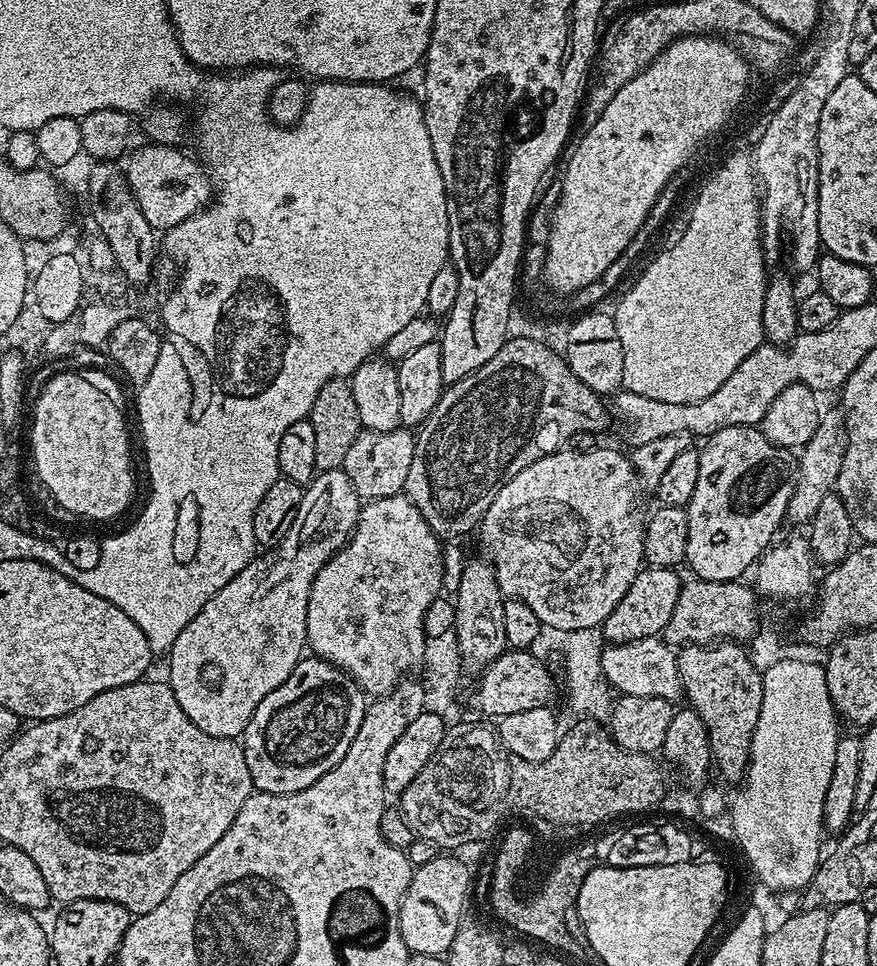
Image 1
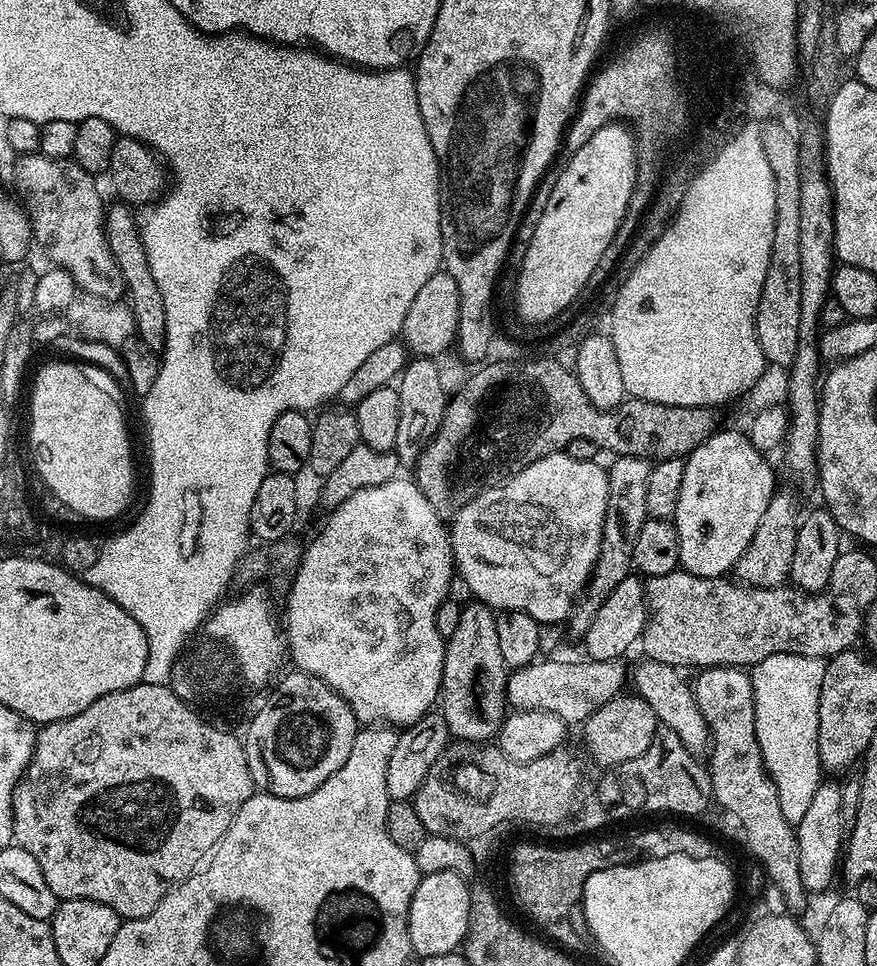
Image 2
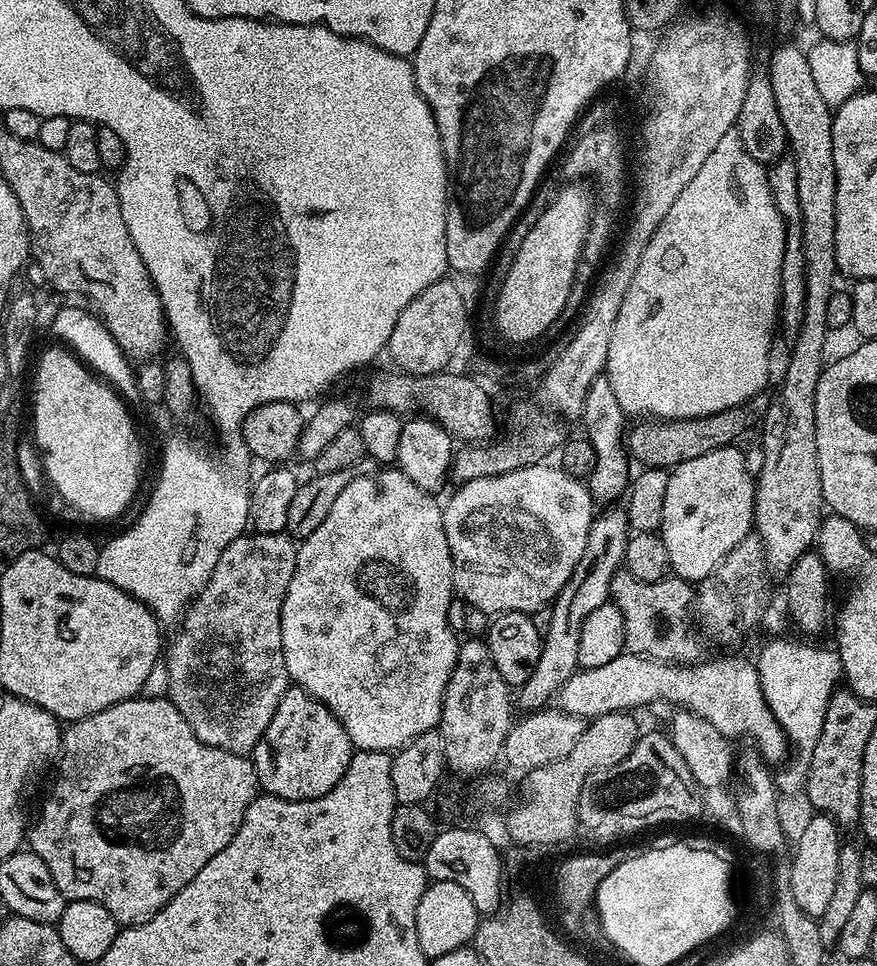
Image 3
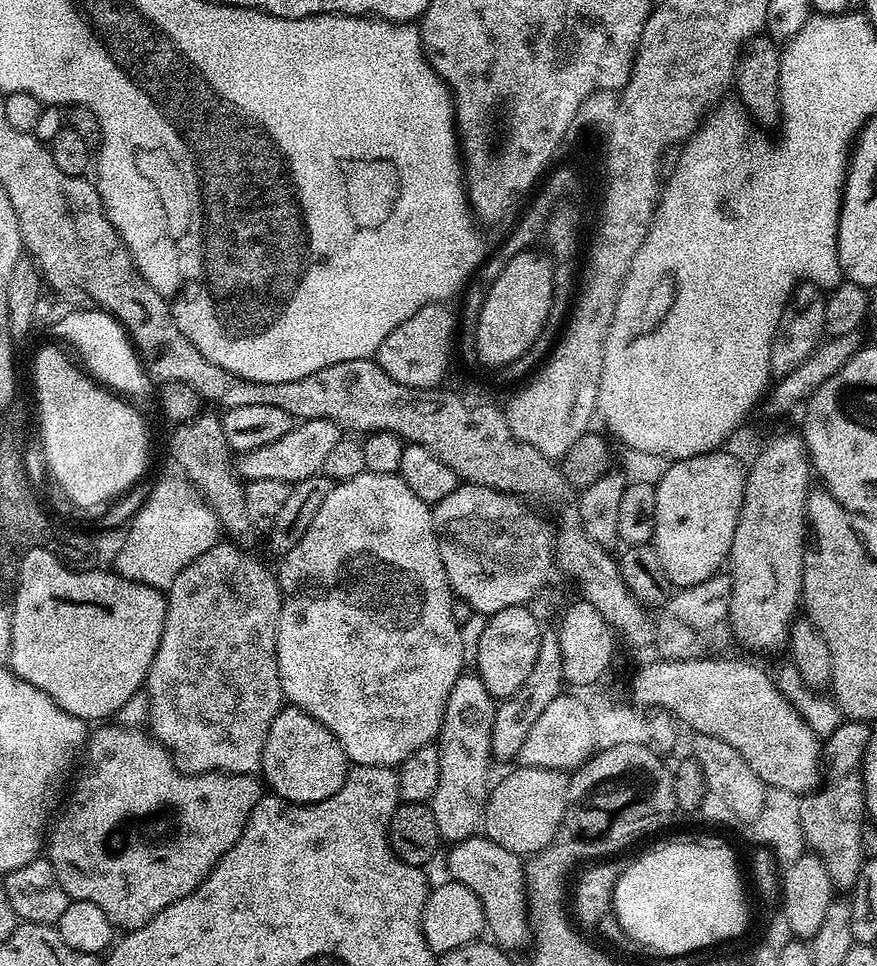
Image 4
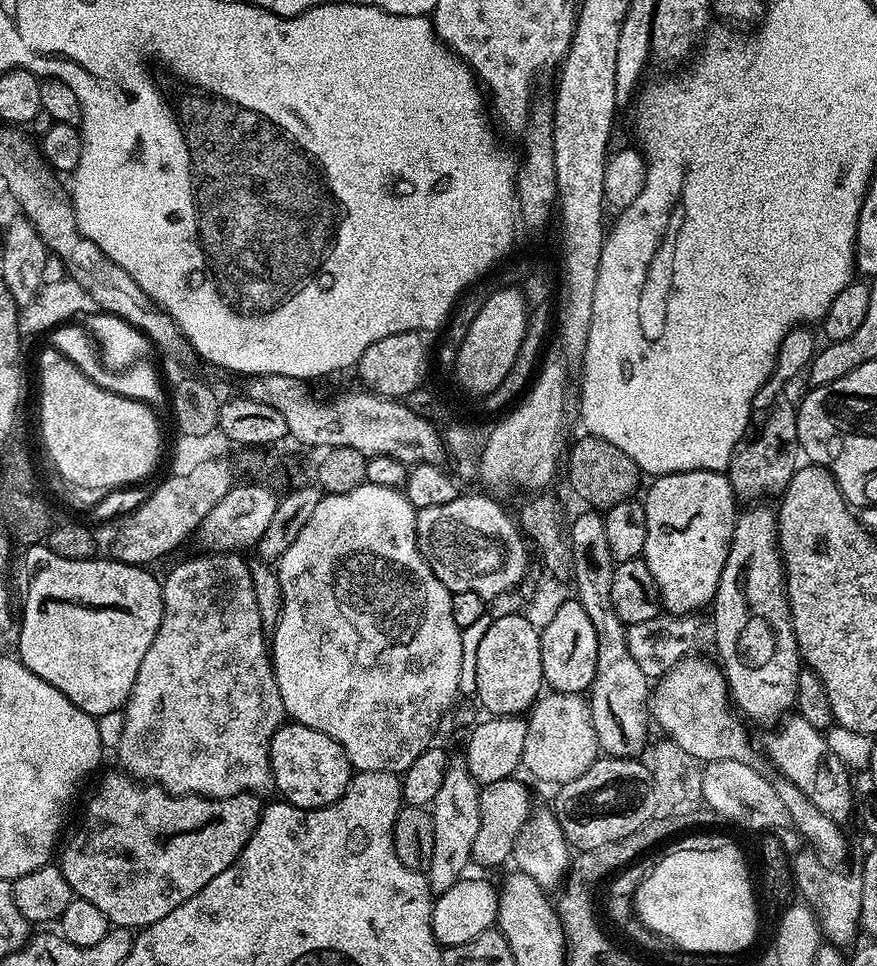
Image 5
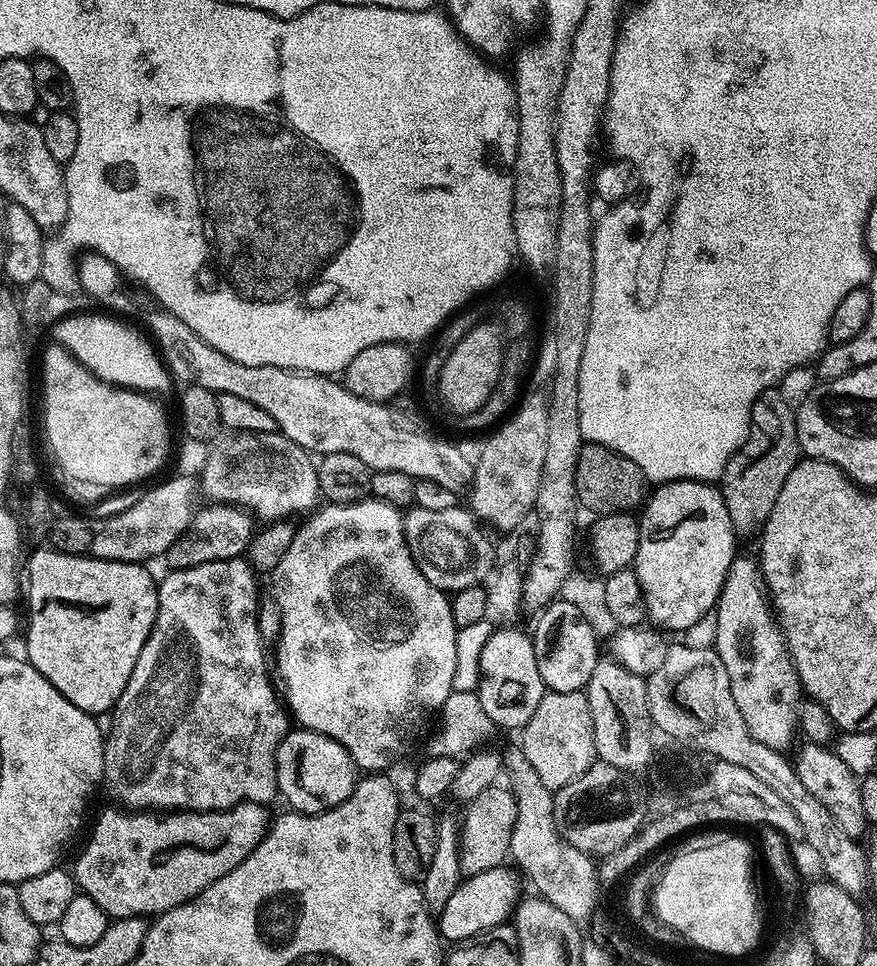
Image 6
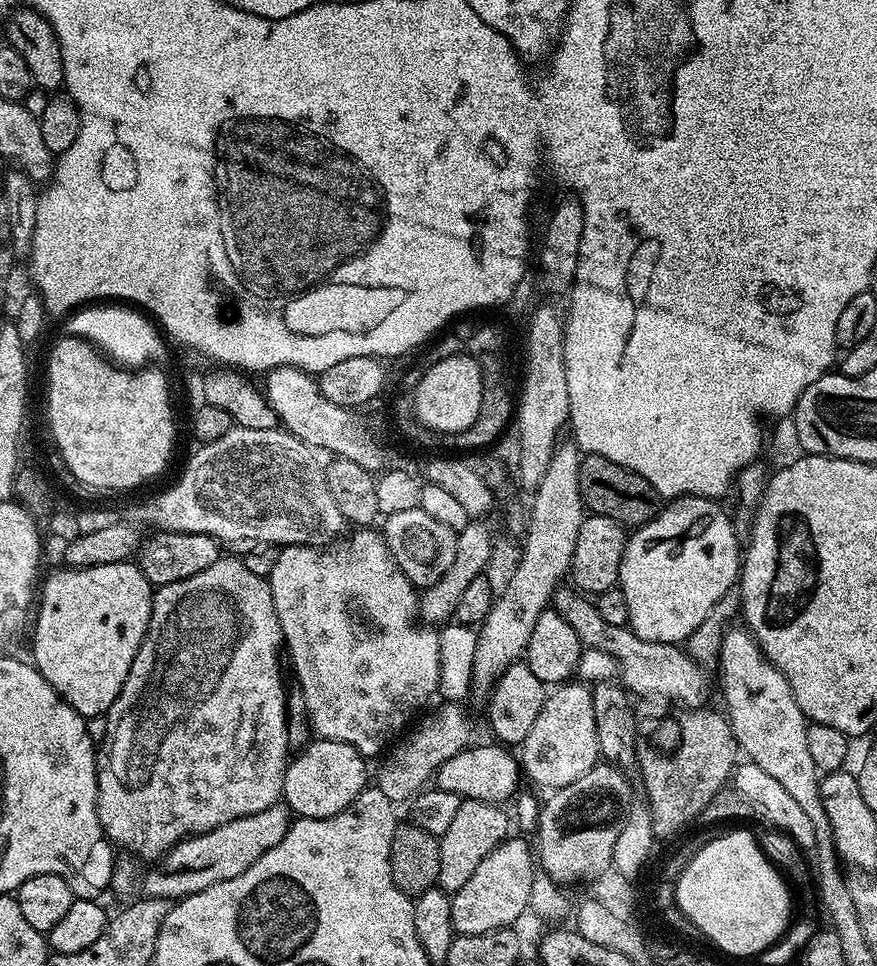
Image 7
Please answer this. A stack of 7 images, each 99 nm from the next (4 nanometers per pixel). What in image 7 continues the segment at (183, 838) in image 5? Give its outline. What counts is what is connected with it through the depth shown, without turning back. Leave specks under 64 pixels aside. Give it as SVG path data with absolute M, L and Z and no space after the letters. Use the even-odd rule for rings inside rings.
M277 802L266 810L258 810L258 814L234 818L208 832L197 832L178 841L169 852L164 853L159 863L149 867L152 869L144 876L143 895L175 902L190 894L198 894L223 880L238 878L238 874L250 870L250 866L254 866L254 862L258 862L266 850L274 850L274 846L286 838L293 819L288 805Z

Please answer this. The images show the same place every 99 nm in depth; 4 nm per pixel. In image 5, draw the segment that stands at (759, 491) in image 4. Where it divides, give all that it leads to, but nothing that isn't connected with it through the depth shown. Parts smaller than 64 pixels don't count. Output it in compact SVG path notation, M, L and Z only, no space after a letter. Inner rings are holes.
M753 503L745 507L748 508L745 512L743 509L737 515L726 566L722 566L722 578L718 582L716 599L710 605L710 613L712 624L716 627L716 652L720 655L718 663L724 669L724 678L728 681L731 703L749 721L752 719L756 724L775 725L793 711L796 676L802 667L802 657L792 629L788 587L784 581L784 559L780 556L780 539L776 533L777 509L767 508L764 504L767 503Z

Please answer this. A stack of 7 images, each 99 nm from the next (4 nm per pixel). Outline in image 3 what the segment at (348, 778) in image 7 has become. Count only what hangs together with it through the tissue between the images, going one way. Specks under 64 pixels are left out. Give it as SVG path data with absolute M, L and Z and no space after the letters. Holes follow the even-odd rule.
M289 687L288 693L278 702L270 726L262 734L256 749L250 753L252 764L260 779L261 789L269 796L280 796L284 800L313 800L326 795L346 774L354 755L354 749L342 722L322 702L318 702L302 689Z

